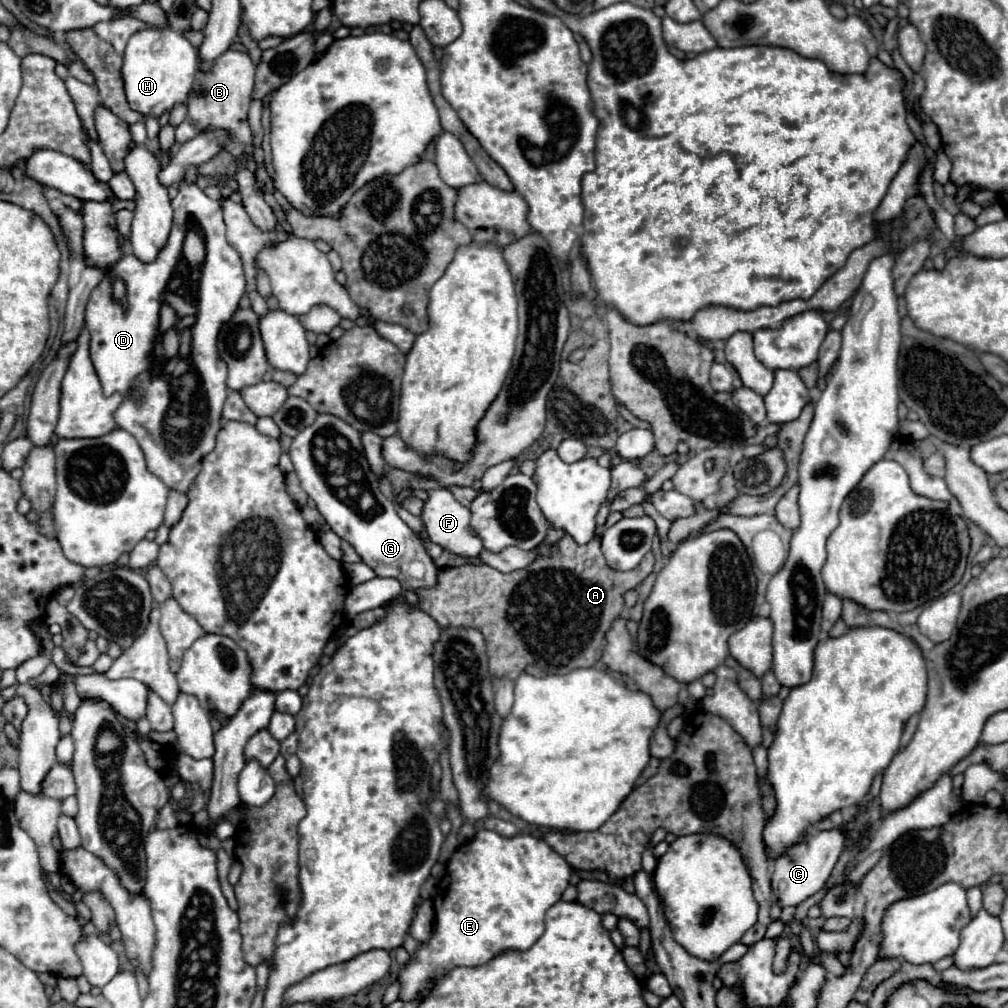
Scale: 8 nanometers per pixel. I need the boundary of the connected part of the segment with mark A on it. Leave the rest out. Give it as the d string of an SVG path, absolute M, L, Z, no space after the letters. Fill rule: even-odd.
M600 533L592 537L590 543L578 545L570 535L564 535L558 543L558 553L552 555L552 545L542 543L534 549L536 559L518 571L500 573L488 565L460 565L452 569L440 569L438 585L432 589L416 591L422 601L416 605L436 619L440 627L474 627L482 631L488 647L488 667L492 679L502 675L512 681L528 667L536 665L546 675L566 675L574 669L592 667L600 659L604 633L610 629L610 623L624 613L624 593L636 589L654 567L654 553L646 555L642 563L632 571L614 571L608 567L600 551Z

